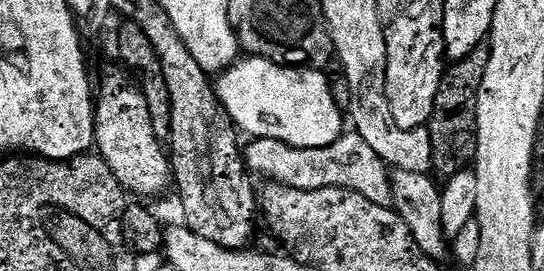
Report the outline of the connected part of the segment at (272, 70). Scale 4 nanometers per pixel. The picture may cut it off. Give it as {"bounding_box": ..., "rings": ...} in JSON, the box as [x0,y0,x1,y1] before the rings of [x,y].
{"bounding_box":[215,56,344,148],"rings":[[[249,56],[221,72],[215,88],[217,99],[243,134],[282,141],[294,148],[325,148],[340,139],[344,128],[324,74],[320,69],[288,68],[260,56]]]}

